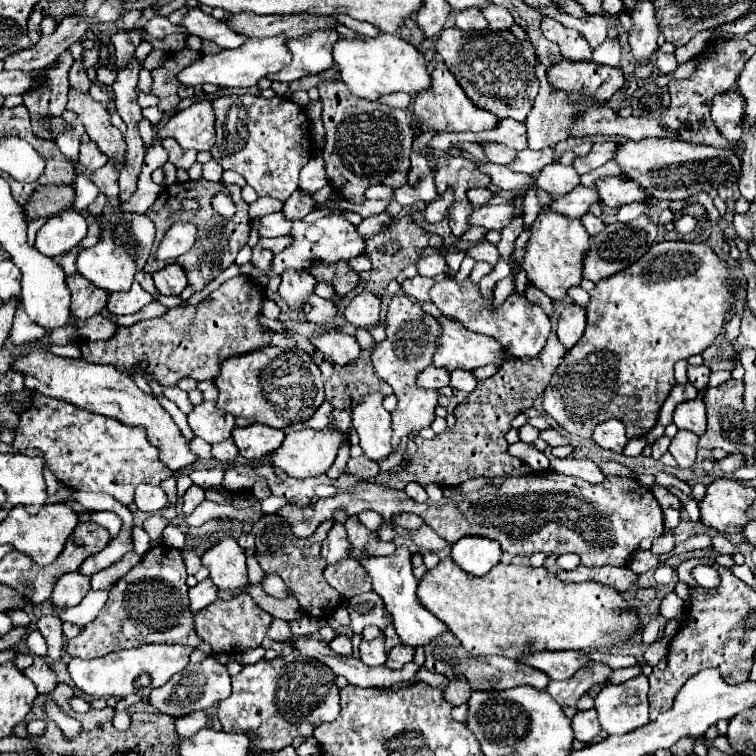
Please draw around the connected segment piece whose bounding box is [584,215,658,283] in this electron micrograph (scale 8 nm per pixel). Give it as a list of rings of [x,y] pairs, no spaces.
[[[642,215],[630,223],[608,225],[600,235],[590,239],[590,251],[584,259],[584,279],[598,283],[634,265],[652,247],[652,243],[656,241],[656,235],[658,235],[658,229],[648,215]]]

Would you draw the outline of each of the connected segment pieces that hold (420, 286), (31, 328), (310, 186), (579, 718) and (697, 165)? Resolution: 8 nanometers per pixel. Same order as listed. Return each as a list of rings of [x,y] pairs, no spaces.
[[[416,275],[414,279],[406,279],[406,281],[402,283],[402,289],[404,289],[404,293],[406,293],[406,295],[416,297],[418,301],[430,303],[430,295],[428,295],[428,291],[432,289],[432,285],[434,285],[434,283],[436,283],[436,281],[434,281],[434,279],[430,279],[430,277]]]
[[[18,307],[16,319],[14,319],[14,329],[12,329],[8,343],[26,343],[32,339],[40,339],[40,335],[46,335],[46,333],[48,331],[44,331],[42,327],[36,327],[36,323],[32,323],[28,319],[28,315],[24,315],[24,309]]]
[[[314,151],[312,159],[306,163],[306,167],[300,173],[300,189],[314,193],[318,189],[322,189],[324,185],[328,185],[326,179],[326,163],[322,159],[320,151]]]
[[[594,709],[578,711],[578,713],[574,715],[574,719],[572,719],[572,729],[574,729],[576,739],[580,739],[580,741],[584,741],[584,743],[590,743],[590,741],[602,731]]]
[[[642,139],[622,141],[616,157],[626,177],[640,183],[658,199],[688,199],[702,191],[718,187],[734,187],[740,177],[740,157],[732,149],[716,149],[708,145],[694,145],[678,139]]]

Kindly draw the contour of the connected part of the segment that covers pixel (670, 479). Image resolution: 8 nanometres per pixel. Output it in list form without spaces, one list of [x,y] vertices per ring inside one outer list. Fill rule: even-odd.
[[[659,472],[656,474],[654,485],[660,485],[666,488],[675,487],[688,497],[691,495],[691,488],[687,483],[680,481],[678,478],[665,472]]]

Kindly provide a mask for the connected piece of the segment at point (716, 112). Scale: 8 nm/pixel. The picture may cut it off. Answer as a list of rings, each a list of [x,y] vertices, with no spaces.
[[[738,91],[716,95],[712,103],[712,121],[728,141],[738,143],[744,129],[744,97]]]

